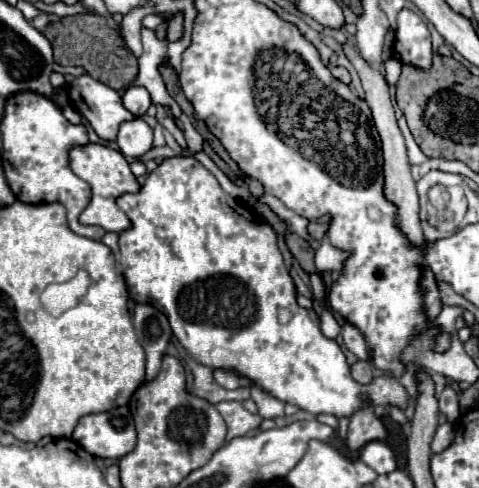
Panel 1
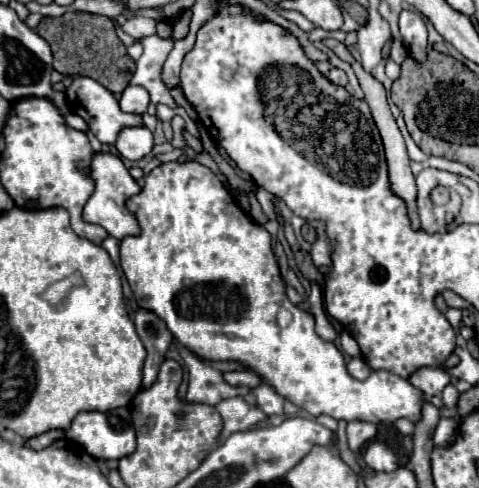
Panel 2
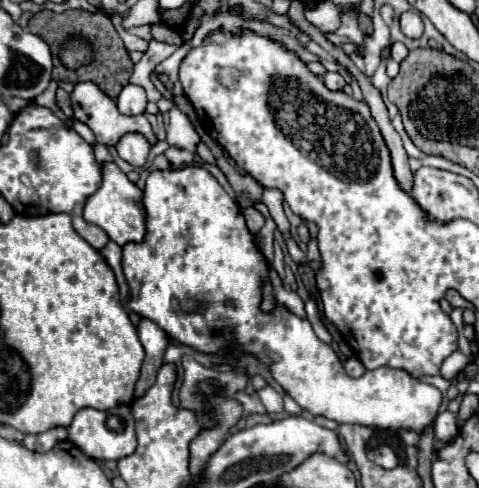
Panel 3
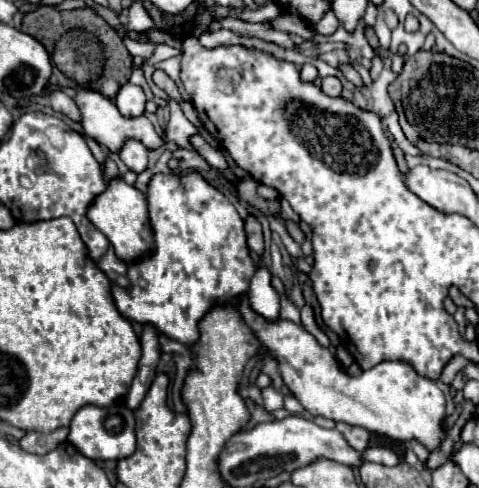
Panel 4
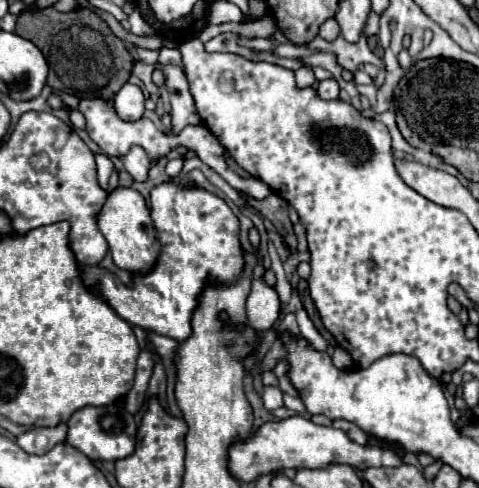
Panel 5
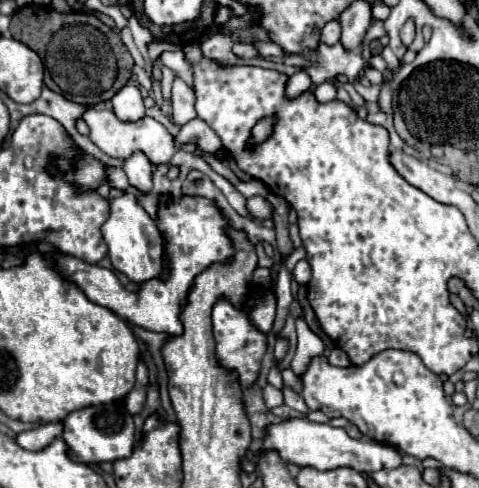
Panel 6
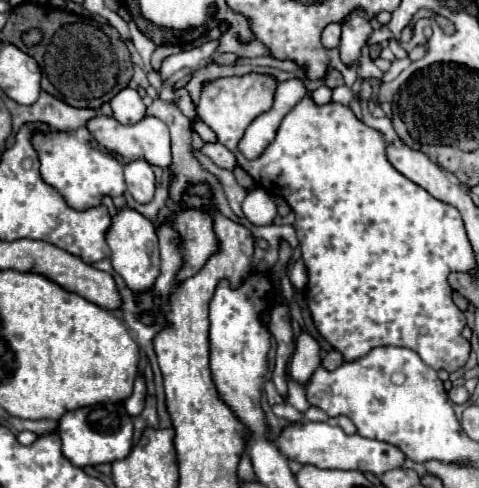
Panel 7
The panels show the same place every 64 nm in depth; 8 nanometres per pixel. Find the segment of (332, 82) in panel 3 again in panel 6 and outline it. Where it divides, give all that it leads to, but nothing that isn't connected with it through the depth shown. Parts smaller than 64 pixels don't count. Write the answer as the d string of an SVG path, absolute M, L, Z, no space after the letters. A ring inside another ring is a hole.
M324 82L314 90L314 96L320 102L330 102L330 100L336 98L336 86L332 82Z

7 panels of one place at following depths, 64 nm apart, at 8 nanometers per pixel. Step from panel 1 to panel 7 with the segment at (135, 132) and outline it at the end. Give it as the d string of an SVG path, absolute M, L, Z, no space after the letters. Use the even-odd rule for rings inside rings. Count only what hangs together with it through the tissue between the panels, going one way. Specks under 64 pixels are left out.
M134 160L124 166L124 176L132 198L138 204L148 204L156 190L156 178L152 166L146 160Z

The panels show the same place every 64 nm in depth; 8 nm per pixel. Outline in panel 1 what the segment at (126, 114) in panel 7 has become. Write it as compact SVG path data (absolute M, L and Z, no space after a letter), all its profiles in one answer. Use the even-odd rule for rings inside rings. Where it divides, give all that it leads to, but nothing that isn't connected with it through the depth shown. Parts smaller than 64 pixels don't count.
M130 86L126 92L124 92L124 96L122 96L122 104L124 104L124 108L128 110L128 112L132 112L134 116L144 116L146 114L146 110L150 108L150 94L148 94L148 90L146 88L142 88L142 86Z

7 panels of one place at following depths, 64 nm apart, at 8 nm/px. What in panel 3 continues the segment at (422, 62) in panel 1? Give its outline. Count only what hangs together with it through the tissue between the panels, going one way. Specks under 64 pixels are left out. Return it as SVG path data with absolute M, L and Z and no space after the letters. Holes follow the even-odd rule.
M410 10L410 12L404 12L400 16L400 28L402 32L408 36L408 38L418 38L422 36L422 30L424 30L424 24L420 20L420 14Z

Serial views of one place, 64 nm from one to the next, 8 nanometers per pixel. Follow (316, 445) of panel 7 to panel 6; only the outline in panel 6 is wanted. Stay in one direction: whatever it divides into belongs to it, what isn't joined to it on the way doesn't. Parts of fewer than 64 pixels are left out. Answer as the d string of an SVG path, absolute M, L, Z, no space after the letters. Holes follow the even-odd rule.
M306 418L286 420L274 426L268 426L264 448L276 450L284 462L298 464L298 466L312 466L316 470L332 470L332 468L354 468L356 472L378 472L384 468L398 468L402 466L402 456L396 448L374 442L374 440L356 440L350 438L342 428L334 428L330 424L316 424Z

